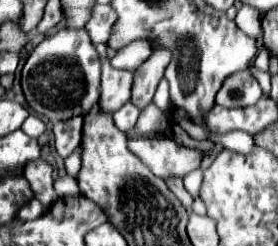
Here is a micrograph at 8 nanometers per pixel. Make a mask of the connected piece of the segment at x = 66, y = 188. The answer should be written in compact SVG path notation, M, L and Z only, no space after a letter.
M69 175L59 177L57 181L54 181L54 189L60 198L79 194L77 179L69 177Z

